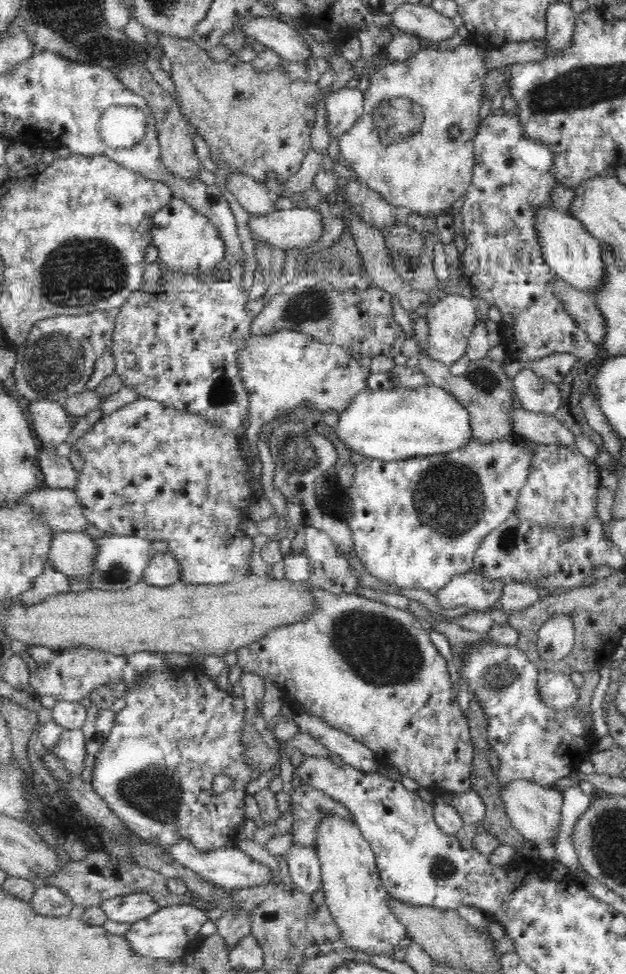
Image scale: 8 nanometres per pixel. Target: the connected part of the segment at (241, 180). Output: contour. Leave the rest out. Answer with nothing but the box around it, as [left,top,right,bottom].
[223,172,278,216]

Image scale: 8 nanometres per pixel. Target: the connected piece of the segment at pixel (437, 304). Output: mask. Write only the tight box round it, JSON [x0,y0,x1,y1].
[420,294,478,367]

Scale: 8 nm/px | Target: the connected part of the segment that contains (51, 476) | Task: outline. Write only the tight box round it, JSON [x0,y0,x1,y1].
[40,447,81,490]

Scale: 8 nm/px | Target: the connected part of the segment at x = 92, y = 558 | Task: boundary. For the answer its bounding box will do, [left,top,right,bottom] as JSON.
[48,532,98,579]

